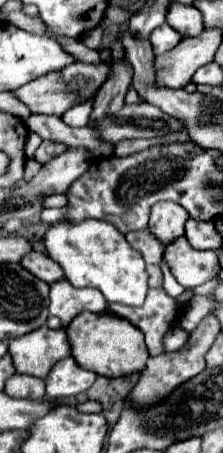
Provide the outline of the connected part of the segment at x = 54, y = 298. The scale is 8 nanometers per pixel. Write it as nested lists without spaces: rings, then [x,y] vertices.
[[[66,280],[50,284],[50,314],[62,320],[62,328],[66,328],[80,312],[88,310],[102,314],[106,306],[108,302],[94,288],[74,288]]]

